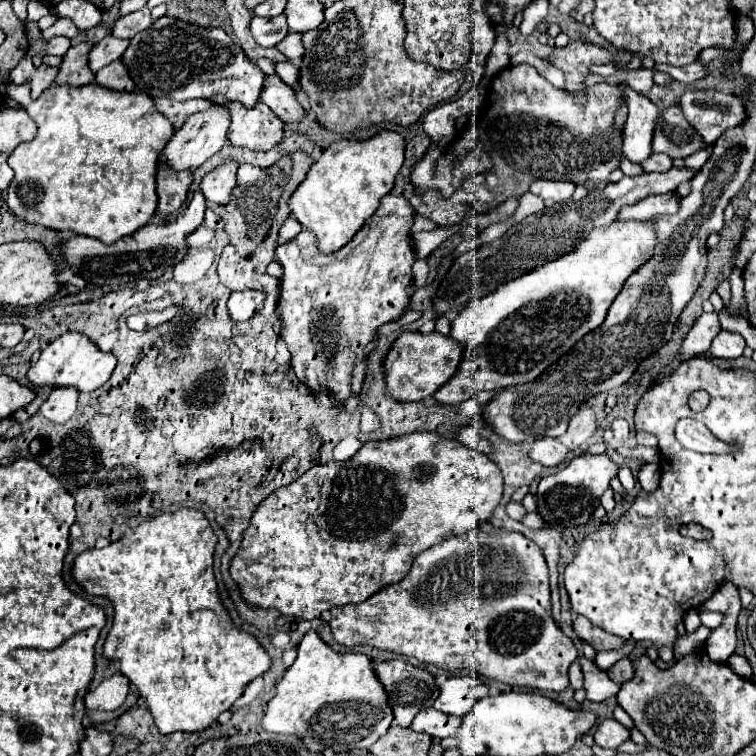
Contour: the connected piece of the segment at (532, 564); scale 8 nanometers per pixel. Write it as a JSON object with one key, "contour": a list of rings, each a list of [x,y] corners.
{"contour":[[[489,528],[489,530],[473,530],[461,536],[453,536],[443,540],[441,544],[431,546],[429,550],[425,550],[423,554],[419,554],[409,570],[409,574],[401,580],[395,582],[395,586],[385,586],[383,590],[379,590],[377,594],[373,594],[371,598],[367,598],[361,604],[345,604],[345,606],[337,606],[331,608],[331,630],[333,630],[333,638],[335,642],[339,642],[345,648],[353,648],[353,646],[377,646],[381,650],[391,650],[409,658],[417,658],[419,662],[427,662],[427,664],[437,664],[449,670],[461,668],[461,670],[471,670],[479,676],[491,678],[491,680],[499,680],[505,682],[509,686],[521,686],[521,688],[539,688],[539,690],[555,690],[561,692],[569,686],[569,678],[567,678],[567,668],[569,664],[577,658],[577,648],[571,642],[569,636],[565,636],[559,626],[555,624],[553,616],[551,616],[551,596],[549,596],[549,574],[547,574],[547,566],[545,566],[545,558],[541,554],[541,548],[537,544],[533,544],[529,538],[525,538],[523,534],[517,532],[509,532],[505,528]]]}

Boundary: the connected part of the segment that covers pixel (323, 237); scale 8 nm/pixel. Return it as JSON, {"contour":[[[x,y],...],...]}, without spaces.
{"contour":[[[389,130],[363,142],[339,140],[323,150],[305,182],[289,198],[291,214],[317,236],[319,250],[337,252],[363,228],[365,220],[379,208],[381,198],[393,190],[395,176],[403,166],[403,152],[405,138]]]}

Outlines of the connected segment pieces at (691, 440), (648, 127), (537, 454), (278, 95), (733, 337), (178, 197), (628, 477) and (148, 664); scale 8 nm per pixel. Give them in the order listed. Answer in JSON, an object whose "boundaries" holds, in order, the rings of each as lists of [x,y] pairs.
{"boundaries":[[[[679,420],[675,428],[675,436],[679,442],[683,442],[689,450],[701,452],[701,454],[721,454],[733,450],[733,446],[718,440],[707,430],[705,424],[695,420]]],[[[633,88],[621,90],[621,96],[629,106],[629,118],[623,128],[623,156],[641,164],[651,154],[651,138],[661,112],[649,98]]],[[[543,438],[537,442],[537,448],[531,448],[531,458],[543,466],[557,466],[567,460],[567,454],[569,450],[557,438]]],[[[269,76],[265,80],[261,102],[267,104],[283,122],[301,122],[307,114],[305,108],[297,102],[295,90],[291,86],[285,86],[285,82],[281,82],[279,76]]],[[[721,330],[711,344],[711,354],[717,358],[739,358],[743,350],[745,350],[743,336],[729,330]]],[[[165,162],[157,166],[157,194],[161,206],[157,206],[157,214],[161,218],[171,216],[181,208],[187,200],[187,192],[193,184],[193,170],[171,170]]],[[[621,466],[619,468],[619,480],[621,480],[621,484],[623,484],[623,488],[627,492],[635,490],[635,478],[633,478],[633,474],[631,474],[631,470],[627,466]]],[[[179,508],[177,512],[171,512],[171,514],[161,514],[157,518],[151,518],[151,520],[145,520],[141,522],[131,536],[123,536],[121,540],[117,542],[111,542],[107,548],[101,548],[101,550],[85,550],[83,554],[77,556],[75,564],[73,564],[73,578],[77,580],[77,584],[83,586],[83,590],[91,596],[107,596],[111,602],[113,602],[113,608],[115,608],[115,620],[113,620],[113,628],[105,640],[105,656],[111,658],[111,660],[119,660],[121,662],[121,672],[129,678],[129,682],[141,692],[141,696],[147,698],[149,702],[149,710],[155,718],[155,724],[159,728],[161,734],[173,734],[177,730],[181,732],[199,732],[199,730],[205,730],[211,722],[217,720],[217,716],[225,710],[231,710],[235,700],[243,694],[245,686],[255,680],[257,676],[261,676],[263,672],[269,670],[271,666],[271,658],[267,656],[267,652],[263,650],[263,646],[259,644],[259,640],[251,634],[251,632],[245,632],[245,630],[239,630],[227,608],[223,606],[221,602],[221,596],[217,592],[217,582],[215,582],[215,574],[213,574],[213,552],[215,552],[215,544],[217,544],[217,536],[209,524],[209,520],[205,518],[205,514],[201,510],[195,510],[195,508]]]]}

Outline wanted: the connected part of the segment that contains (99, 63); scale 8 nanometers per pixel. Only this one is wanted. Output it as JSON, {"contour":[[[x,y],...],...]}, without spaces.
{"contour":[[[105,36],[101,42],[97,42],[95,44],[95,48],[91,50],[91,54],[89,54],[89,68],[93,70],[93,72],[97,72],[97,70],[101,70],[103,66],[107,66],[107,64],[111,64],[113,60],[117,60],[117,58],[121,58],[121,54],[127,50],[127,46],[129,46],[129,42],[131,40],[123,40],[123,38],[115,38],[115,36]]]}

